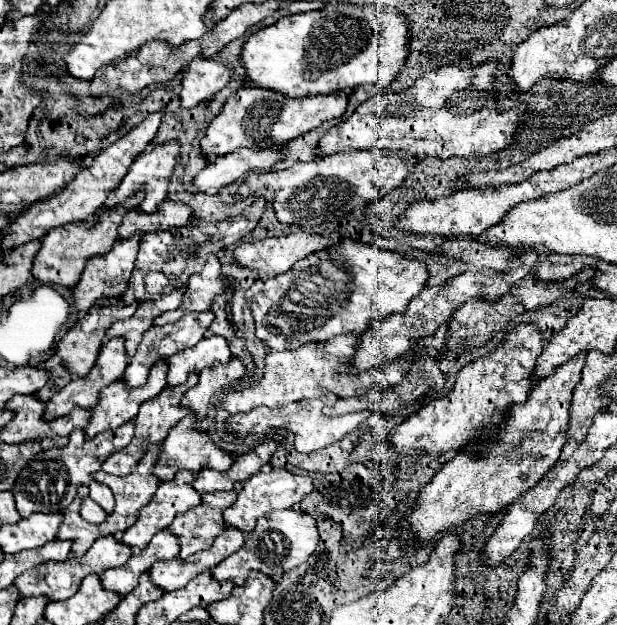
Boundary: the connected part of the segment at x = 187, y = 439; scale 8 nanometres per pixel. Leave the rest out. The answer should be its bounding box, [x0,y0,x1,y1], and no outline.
[153,416,233,482]

